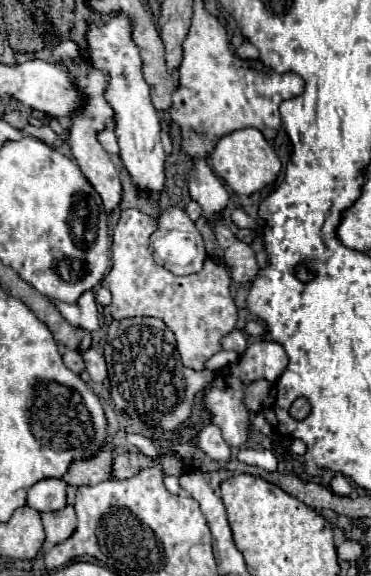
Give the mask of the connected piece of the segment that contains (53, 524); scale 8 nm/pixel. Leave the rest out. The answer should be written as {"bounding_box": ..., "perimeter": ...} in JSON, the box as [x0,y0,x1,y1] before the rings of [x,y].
{"bounding_box":[42,505,76,545],"perimeter":[[[68,505],[64,511],[44,513],[42,515],[42,525],[44,525],[46,541],[50,541],[52,545],[64,543],[76,531],[76,513],[74,513],[74,507]]]}

